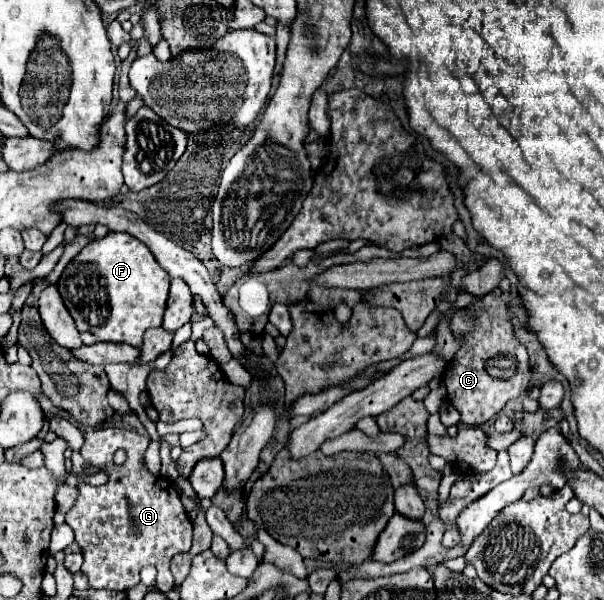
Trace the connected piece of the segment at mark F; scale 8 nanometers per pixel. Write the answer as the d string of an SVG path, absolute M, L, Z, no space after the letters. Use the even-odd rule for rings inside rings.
M109 232L101 240L89 242L63 270L57 288L59 294L77 324L79 332L91 332L101 342L123 342L139 348L147 328L161 326L161 316L167 304L171 276L157 264L151 250L127 232Z

